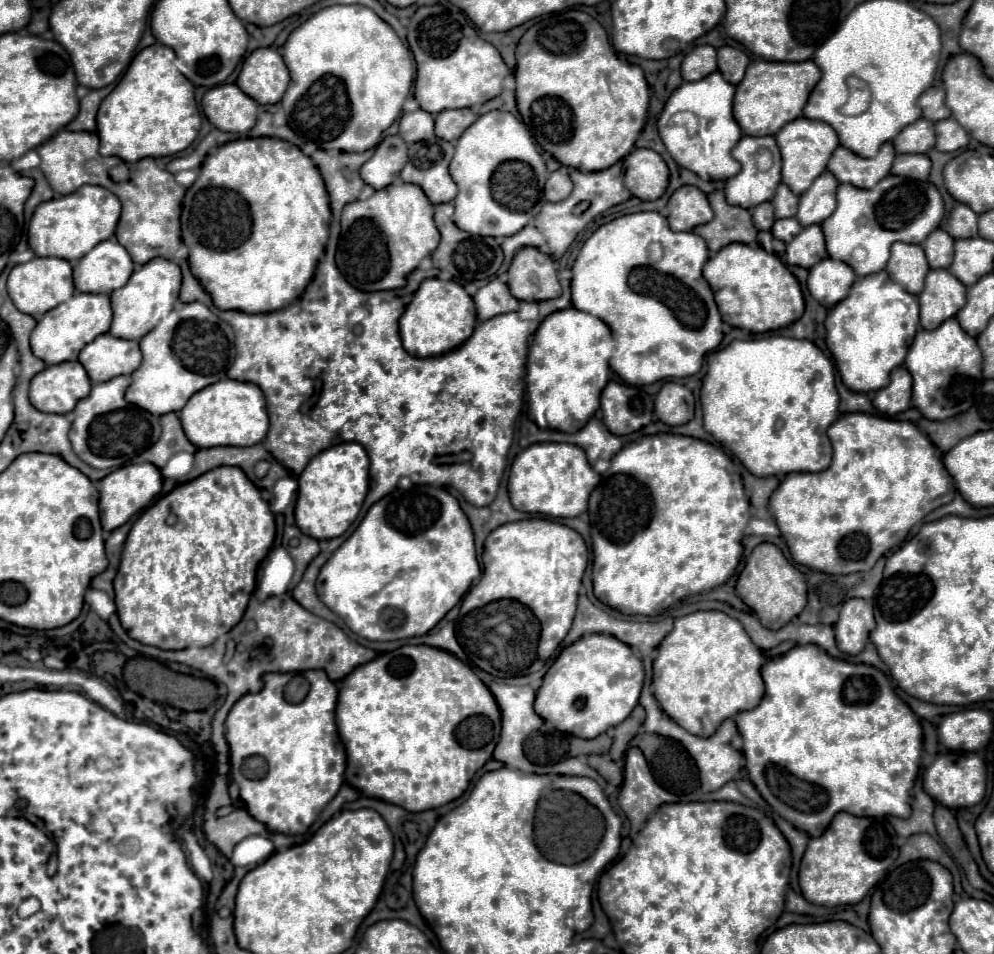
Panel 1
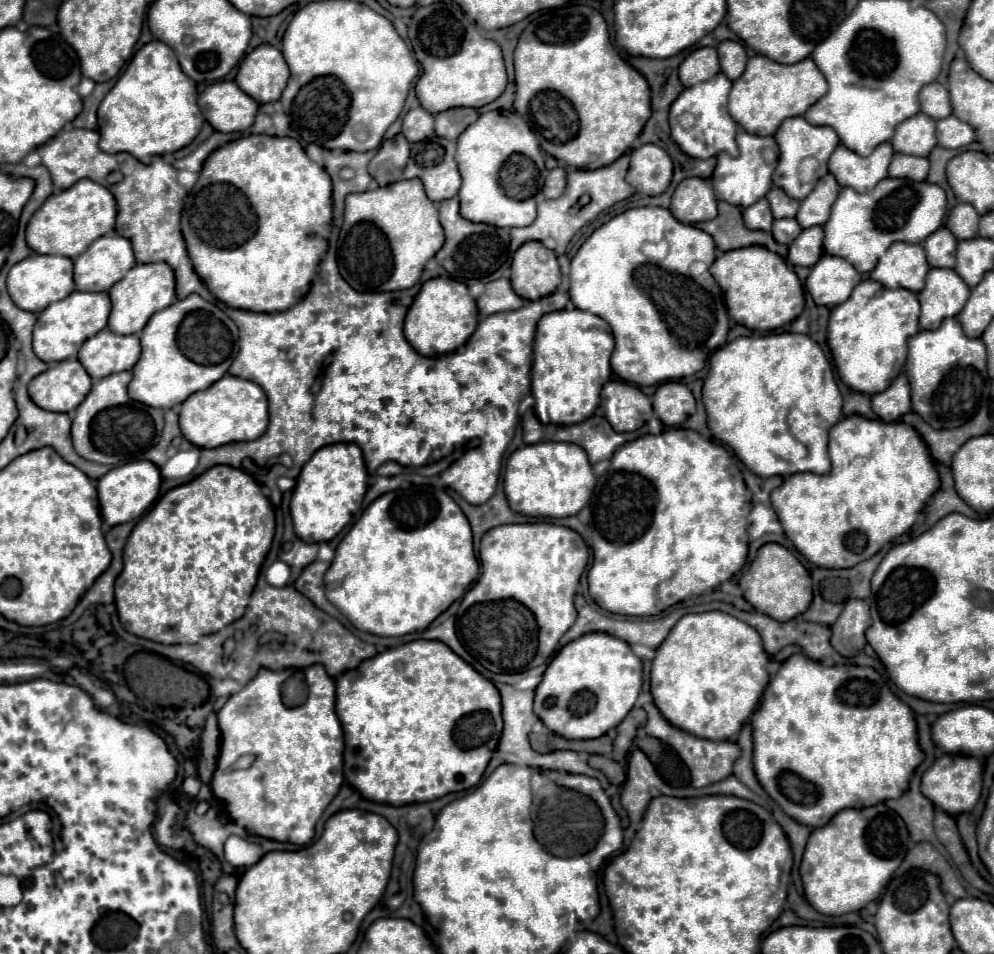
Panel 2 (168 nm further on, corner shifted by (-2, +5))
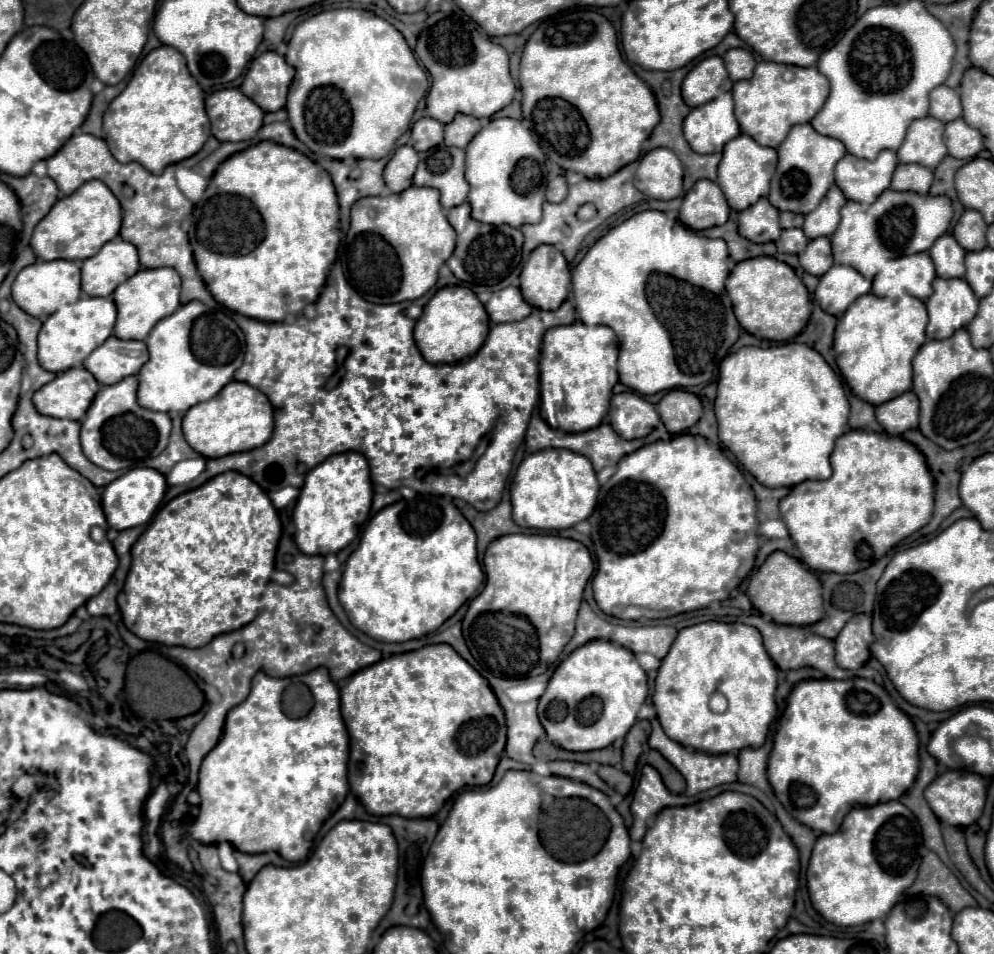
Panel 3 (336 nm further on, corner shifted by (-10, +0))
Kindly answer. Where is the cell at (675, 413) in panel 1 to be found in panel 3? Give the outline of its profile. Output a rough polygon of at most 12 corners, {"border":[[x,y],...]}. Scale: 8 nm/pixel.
{"border":[[673,389],[657,403],[667,431],[677,435],[699,421],[703,405]]}

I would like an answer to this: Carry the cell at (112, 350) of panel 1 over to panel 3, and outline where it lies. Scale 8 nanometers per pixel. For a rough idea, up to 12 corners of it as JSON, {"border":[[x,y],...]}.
{"border":[[109,337],[85,359],[101,385],[137,375],[143,341]]}

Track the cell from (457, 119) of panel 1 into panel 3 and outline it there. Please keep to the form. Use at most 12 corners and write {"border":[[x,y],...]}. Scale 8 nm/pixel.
{"border":[[457,115],[445,125],[447,147],[467,147],[479,119]]}

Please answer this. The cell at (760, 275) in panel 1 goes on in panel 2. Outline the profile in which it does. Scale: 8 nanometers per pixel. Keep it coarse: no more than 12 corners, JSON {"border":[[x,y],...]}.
{"border":[[763,246],[723,252],[711,274],[729,316],[777,330],[805,306],[797,274]]}

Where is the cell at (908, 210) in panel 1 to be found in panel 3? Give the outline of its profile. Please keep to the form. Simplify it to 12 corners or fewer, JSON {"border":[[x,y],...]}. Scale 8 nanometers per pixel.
{"border":[[887,189],[847,201],[833,259],[873,279],[927,251],[953,219],[945,195]]}

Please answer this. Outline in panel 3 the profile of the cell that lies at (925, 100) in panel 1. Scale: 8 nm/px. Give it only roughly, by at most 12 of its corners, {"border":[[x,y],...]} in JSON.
{"border":[[939,85],[929,95],[929,115],[949,123],[961,117],[959,93]]}

